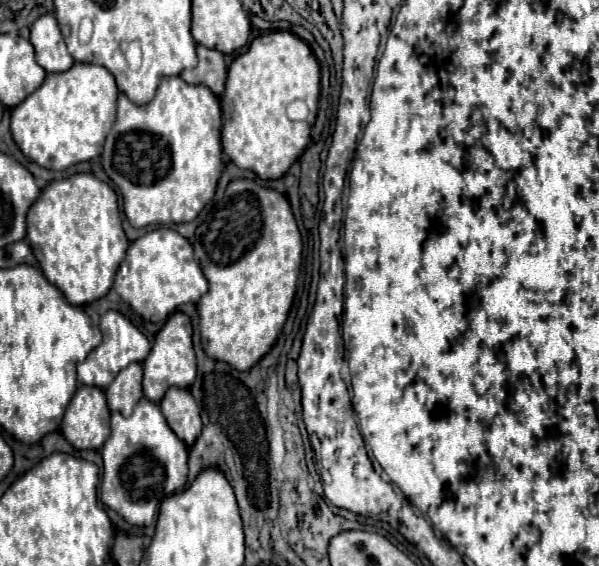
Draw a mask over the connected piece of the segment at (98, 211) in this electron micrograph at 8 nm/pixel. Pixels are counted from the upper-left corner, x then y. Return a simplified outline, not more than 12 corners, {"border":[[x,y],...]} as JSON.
{"border":[[92,173],[28,211],[44,277],[78,307],[128,249],[118,197]]}

